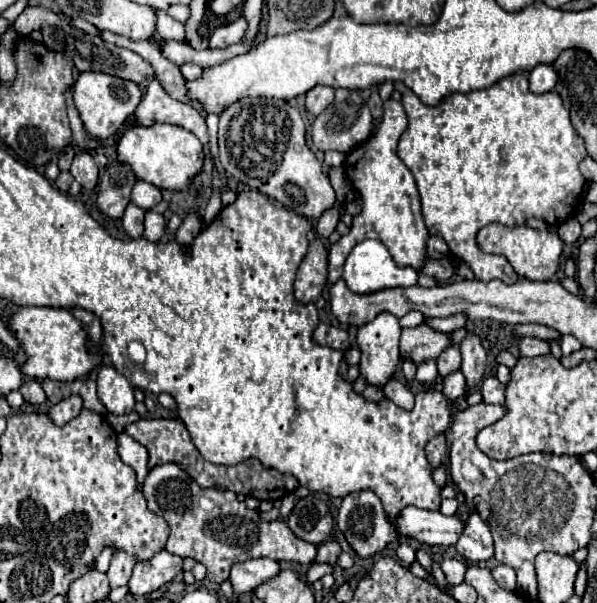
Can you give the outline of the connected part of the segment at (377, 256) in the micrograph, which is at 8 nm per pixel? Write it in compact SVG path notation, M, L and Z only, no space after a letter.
M363 240L351 250L345 260L343 278L355 294L417 284L417 272L413 268L395 266L391 254L379 240Z

